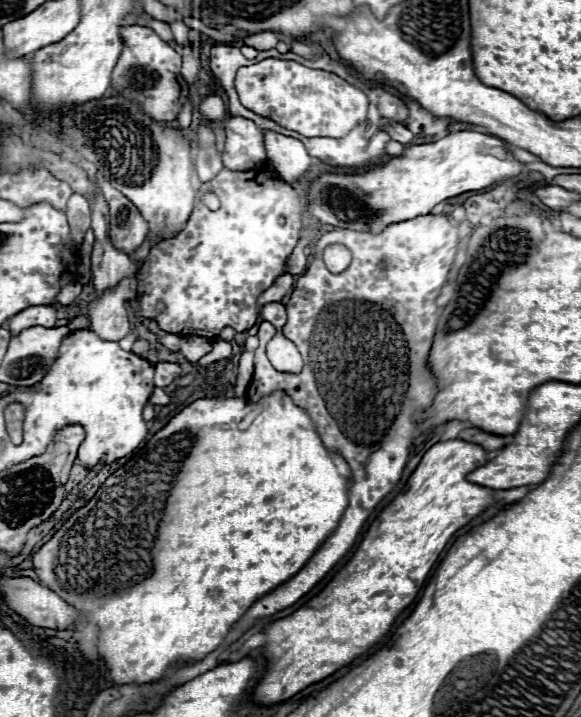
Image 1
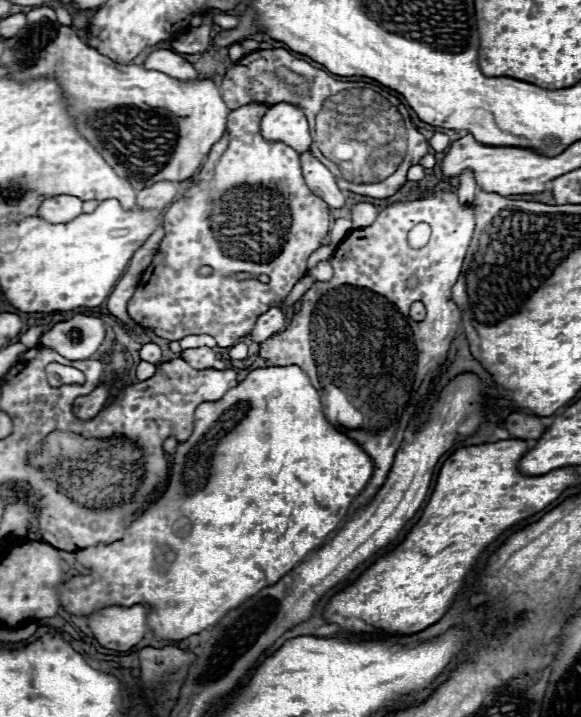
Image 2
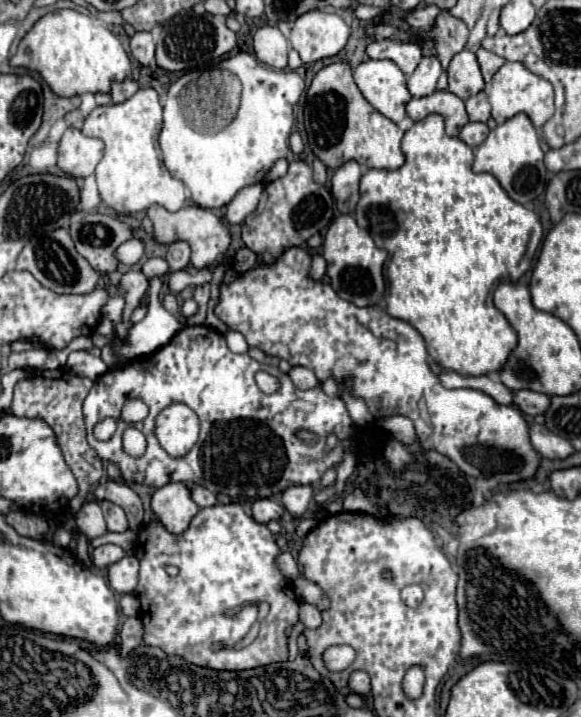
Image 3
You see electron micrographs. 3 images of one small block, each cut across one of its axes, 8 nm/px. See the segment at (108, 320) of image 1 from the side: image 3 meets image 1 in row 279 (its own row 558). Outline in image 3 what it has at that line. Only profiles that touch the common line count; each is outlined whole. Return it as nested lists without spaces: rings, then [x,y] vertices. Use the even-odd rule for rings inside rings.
[[[126,556],[118,564],[110,564],[108,582],[110,582],[110,588],[114,586],[112,590],[118,594],[134,592],[138,586],[138,560],[134,556]]]

